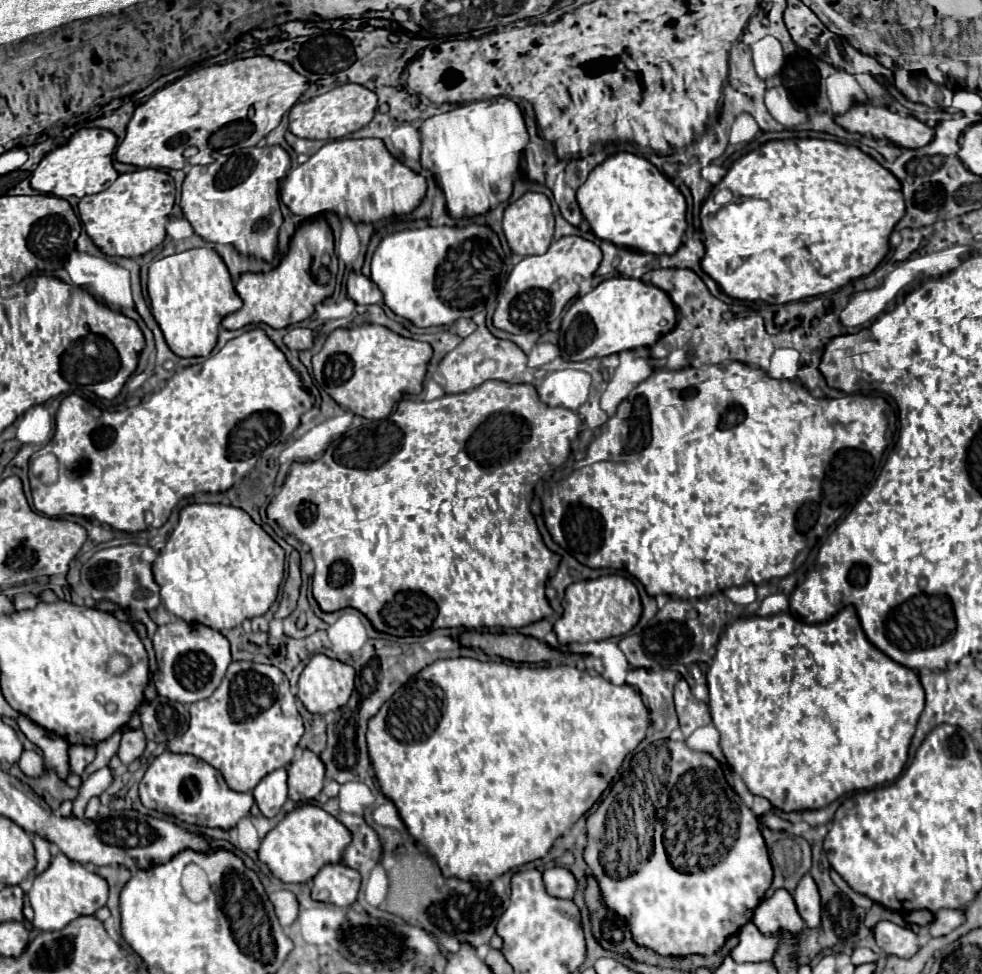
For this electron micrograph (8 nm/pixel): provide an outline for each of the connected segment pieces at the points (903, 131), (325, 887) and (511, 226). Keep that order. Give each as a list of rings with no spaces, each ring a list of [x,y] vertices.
[[[854,103],[844,115],[836,115],[834,121],[844,127],[846,131],[852,131],[852,133],[870,133],[874,139],[890,139],[892,143],[900,145],[900,147],[908,147],[908,149],[918,149],[918,147],[924,147],[932,141],[934,137],[934,131],[918,121],[916,117],[912,115],[898,115],[894,111],[890,111],[888,107],[876,107],[872,103]]]
[[[344,863],[324,865],[312,879],[312,899],[348,909],[358,895],[360,873]]]
[[[524,193],[506,207],[502,229],[512,253],[522,257],[546,253],[554,235],[554,215],[548,197]]]

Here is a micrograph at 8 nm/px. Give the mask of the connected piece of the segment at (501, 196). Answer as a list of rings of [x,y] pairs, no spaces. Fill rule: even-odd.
[[[512,99],[474,101],[434,115],[420,125],[420,137],[422,153],[428,153],[428,169],[438,179],[452,217],[484,215],[510,199],[520,153],[528,143],[522,111]]]

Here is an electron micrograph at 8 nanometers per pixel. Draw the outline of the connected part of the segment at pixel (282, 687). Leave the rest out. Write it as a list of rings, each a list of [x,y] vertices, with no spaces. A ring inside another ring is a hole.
[[[232,661],[226,677],[212,697],[188,707],[190,725],[182,737],[168,743],[172,753],[190,753],[216,767],[230,789],[252,791],[260,777],[288,767],[304,733],[296,697],[290,693],[286,675],[274,665]]]

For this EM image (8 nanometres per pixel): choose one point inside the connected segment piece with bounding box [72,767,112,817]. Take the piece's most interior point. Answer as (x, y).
(99, 781)

